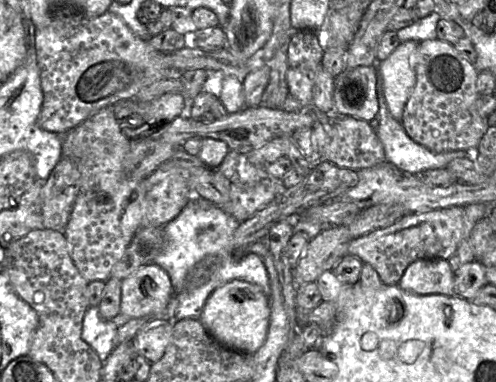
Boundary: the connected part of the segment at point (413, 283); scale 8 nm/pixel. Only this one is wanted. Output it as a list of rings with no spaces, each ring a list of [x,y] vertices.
[[[419,259],[407,267],[398,286],[420,295],[457,296],[454,294],[454,272],[448,259]]]

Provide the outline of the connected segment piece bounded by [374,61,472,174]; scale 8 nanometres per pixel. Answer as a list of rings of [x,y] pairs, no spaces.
[[[376,61],[377,66],[377,96],[379,102],[378,116],[375,121],[375,132],[380,139],[384,147],[386,162],[396,166],[402,171],[409,172],[411,174],[420,174],[424,171],[443,169],[456,158],[464,158],[469,156],[472,152],[466,151],[449,151],[443,153],[434,153],[424,146],[418,144],[404,130],[401,122],[395,120],[390,114],[385,95],[383,90],[383,80],[379,70],[379,61]]]

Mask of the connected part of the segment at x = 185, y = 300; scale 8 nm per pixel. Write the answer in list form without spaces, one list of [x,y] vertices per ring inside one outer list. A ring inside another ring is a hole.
[[[196,198],[190,201],[175,219],[163,227],[166,238],[165,248],[153,263],[162,267],[169,275],[173,294],[179,292],[176,296],[172,296],[168,304],[166,319],[179,321],[187,318],[200,318],[210,295],[218,287],[233,280],[258,285],[269,298],[269,304],[271,303],[269,274],[263,259],[251,251],[242,260],[233,258],[232,240],[239,224],[240,222],[222,208]],[[207,257],[215,257],[217,260],[206,260],[201,271],[191,275],[195,266]]]

